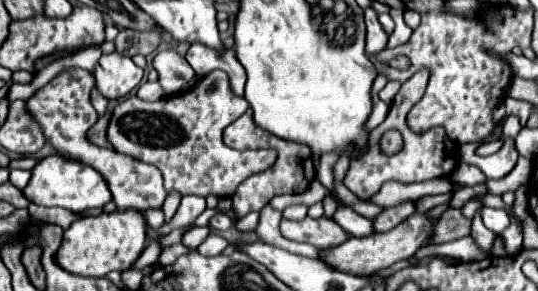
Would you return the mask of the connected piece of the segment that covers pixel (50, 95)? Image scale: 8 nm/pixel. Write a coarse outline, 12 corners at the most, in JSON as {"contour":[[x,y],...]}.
{"contour":[[69,69],[27,109],[65,157],[97,169],[117,209],[159,209],[157,167],[87,141],[89,71]]}

